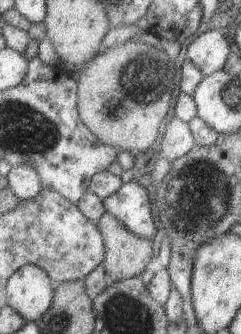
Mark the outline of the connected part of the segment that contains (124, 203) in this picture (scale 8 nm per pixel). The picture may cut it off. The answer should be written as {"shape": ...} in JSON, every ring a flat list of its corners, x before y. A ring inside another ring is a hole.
{"shape":[[136,180,125,183,119,192,104,201,108,211,118,216,127,228,138,233,139,236,150,239,157,236,159,230,153,214,151,194,143,184,139,184]]}

